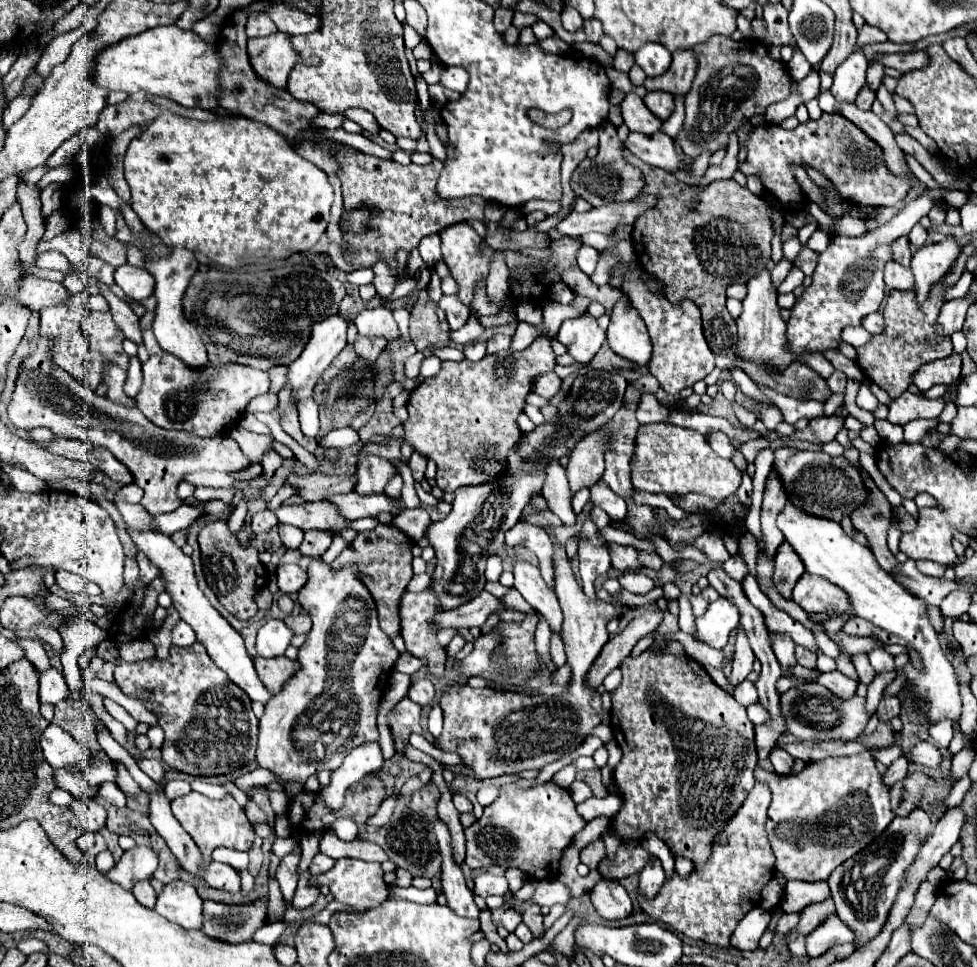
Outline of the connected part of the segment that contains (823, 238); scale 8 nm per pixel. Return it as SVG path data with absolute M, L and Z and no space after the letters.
M816 231L812 237L810 237L810 241L808 241L808 247L812 249L812 251L816 251L816 253L822 253L822 251L826 251L828 249L828 243L830 243L830 235L826 235L824 231Z

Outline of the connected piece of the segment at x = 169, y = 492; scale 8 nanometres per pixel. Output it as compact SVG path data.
M40 337L38 349L22 363L16 391L8 407L10 421L20 429L46 427L56 437L80 439L106 447L128 469L136 469L136 485L144 489L142 505L148 513L170 513L182 505L176 489L178 483L194 471L240 471L250 467L250 459L242 453L232 437L198 437L194 433L166 431L152 425L138 409L128 409L108 397L96 395L86 383L76 381L64 369L48 361L50 339Z

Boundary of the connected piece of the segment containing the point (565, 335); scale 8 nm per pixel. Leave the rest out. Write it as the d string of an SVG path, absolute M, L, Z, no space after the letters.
M582 315L576 319L566 319L556 339L566 345L568 355L574 361L592 361L606 339L606 333L598 327L596 319L592 319L590 315Z

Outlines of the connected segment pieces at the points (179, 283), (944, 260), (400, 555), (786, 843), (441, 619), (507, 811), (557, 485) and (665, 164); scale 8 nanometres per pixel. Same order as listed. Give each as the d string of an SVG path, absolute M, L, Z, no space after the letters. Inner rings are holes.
M144 249L144 253L146 253L146 269L156 279L154 295L158 299L158 307L156 307L156 319L154 319L154 325L152 325L152 333L154 333L156 341L158 341L158 345L166 353L178 357L190 369L202 369L206 365L206 361L208 361L206 347L200 341L200 335L196 333L194 325L188 323L188 319L184 317L184 313L180 309L180 299L182 299L182 295L184 295L184 291L188 287L190 277L198 269L198 261L194 259L194 253L188 251L188 249L172 249L172 253L168 257L150 255L148 249Z
M946 237L936 245L924 245L914 253L910 269L916 277L914 295L918 305L922 305L928 299L932 283L940 281L950 271L958 255L960 255L960 247L952 237Z
M380 523L372 531L360 531L356 535L356 539L332 561L334 569L356 565L356 569L360 573L360 581L364 581L366 589L370 591L372 599L376 601L380 629L388 637L400 635L398 607L400 607L400 597L412 579L412 553L410 553L412 545L414 545L414 541L408 535L404 535L398 527Z
M868 751L850 757L828 757L824 761L808 763L796 775L778 775L756 767L754 779L768 785L772 793L766 833L776 855L774 869L786 881L826 881L832 869L872 843L894 819L888 797L890 789L882 783L882 775L878 773L874 757ZM828 811L834 811L828 825L828 829L834 831L826 831L826 839L812 839L820 837L820 831L824 831L820 821ZM844 813L854 815L854 839L838 837L838 829L842 829L846 823Z
M482 591L478 597L474 597L470 603L460 605L452 611L436 613L434 629L460 629L460 627L480 627L490 613L504 611L500 599L490 595L488 591Z
M548 781L530 789L520 789L516 783L500 787L500 795L484 809L484 815L470 825L466 833L466 865L472 869L498 865L504 871L514 867L530 879L558 877L562 851L572 837L586 825L576 813L576 805L568 789Z
M550 459L546 467L546 481L542 495L546 497L550 511L556 513L564 525L574 525L576 515L572 511L572 493L568 493L568 479L566 469L560 465L558 459Z
M658 131L654 135L630 133L628 139L624 141L624 145L632 155L636 155L638 159L642 159L648 165L668 169L668 171L686 167L678 159L678 149L676 149L674 141L668 135L664 135L662 131Z

